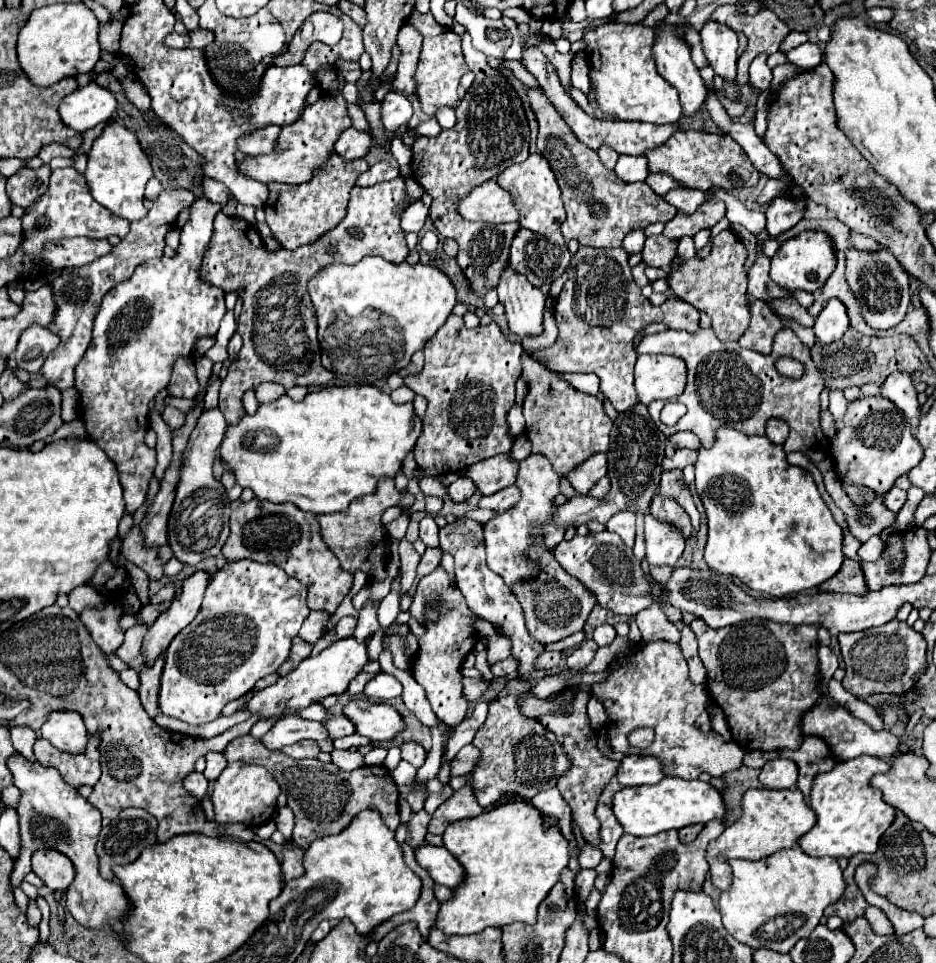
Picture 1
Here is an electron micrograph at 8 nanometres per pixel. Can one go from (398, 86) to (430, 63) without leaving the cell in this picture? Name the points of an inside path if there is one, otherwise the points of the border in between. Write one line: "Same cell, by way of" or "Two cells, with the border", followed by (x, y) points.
Two cells, with the border (410, 21), (423, 35), (419, 65), (414, 75), (416, 95)

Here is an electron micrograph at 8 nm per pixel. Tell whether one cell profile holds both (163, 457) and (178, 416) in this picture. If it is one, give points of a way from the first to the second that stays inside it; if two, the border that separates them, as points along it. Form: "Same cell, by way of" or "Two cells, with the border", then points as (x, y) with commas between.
Two cells, with the border (162, 416), (162, 419), (165, 421), (165, 424), (167, 424), (167, 426), (171, 430)

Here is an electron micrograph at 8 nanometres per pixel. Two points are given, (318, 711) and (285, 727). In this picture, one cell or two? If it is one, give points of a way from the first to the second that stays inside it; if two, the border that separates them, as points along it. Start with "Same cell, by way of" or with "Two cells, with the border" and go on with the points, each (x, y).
Two cells, with the border (284, 717), (300, 716), (306, 718), (307, 720), (324, 723)

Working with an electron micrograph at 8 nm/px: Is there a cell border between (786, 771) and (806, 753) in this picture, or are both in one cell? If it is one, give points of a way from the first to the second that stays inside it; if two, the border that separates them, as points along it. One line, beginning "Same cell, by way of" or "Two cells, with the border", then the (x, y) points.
Two cells, with the border (780, 758), (786, 758), (789, 760), (793, 760), (793, 762), (795, 762), (796, 767), (798, 768), (798, 780), (796, 781), (796, 785)

